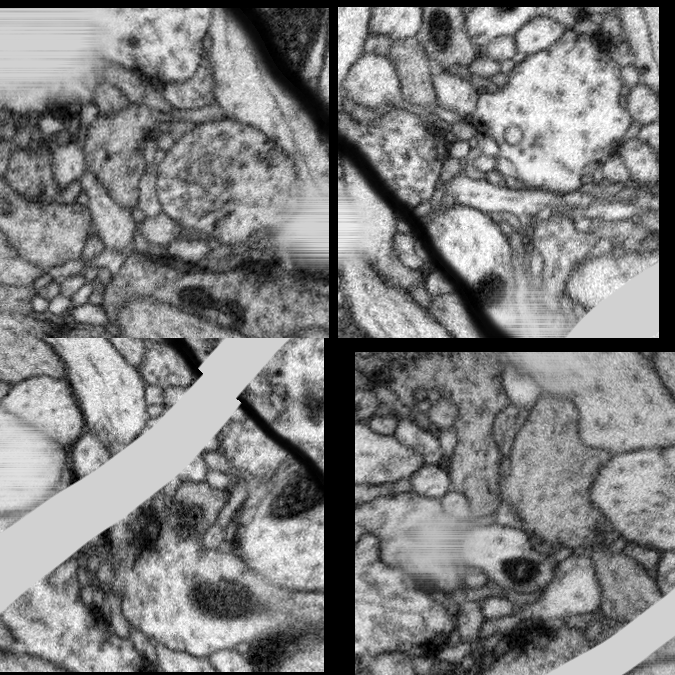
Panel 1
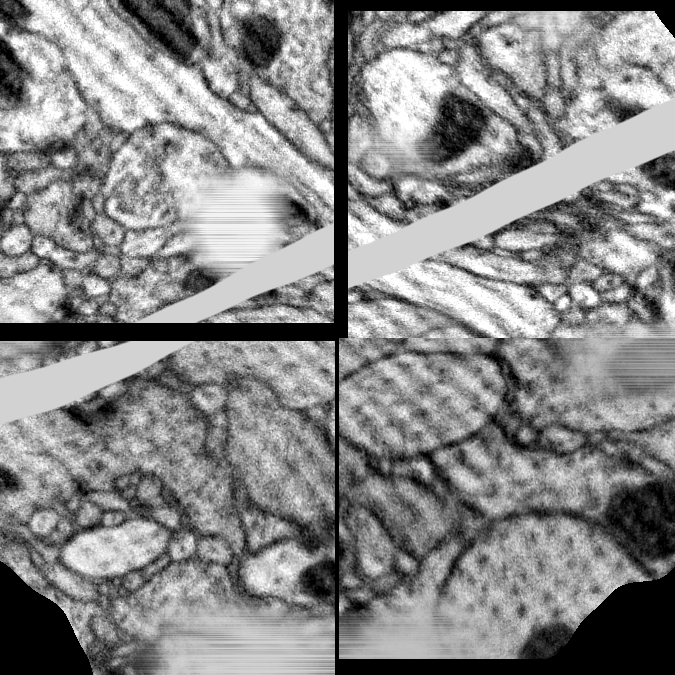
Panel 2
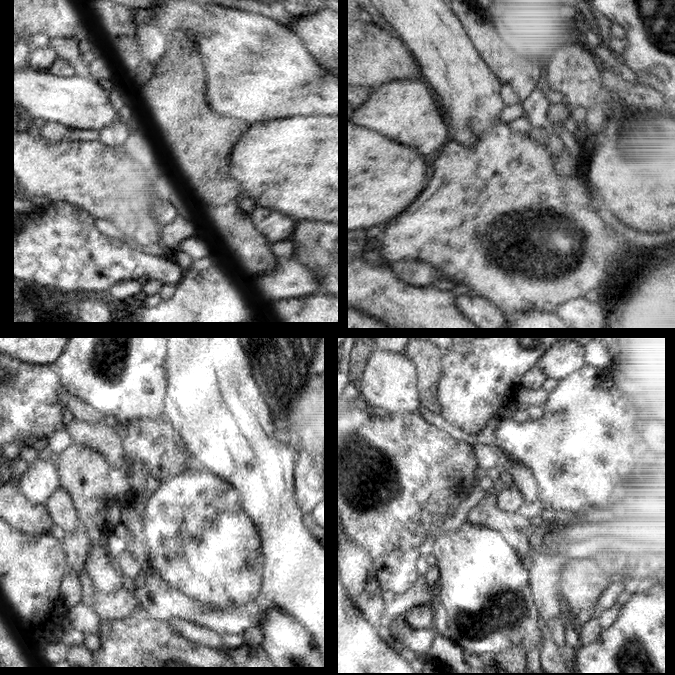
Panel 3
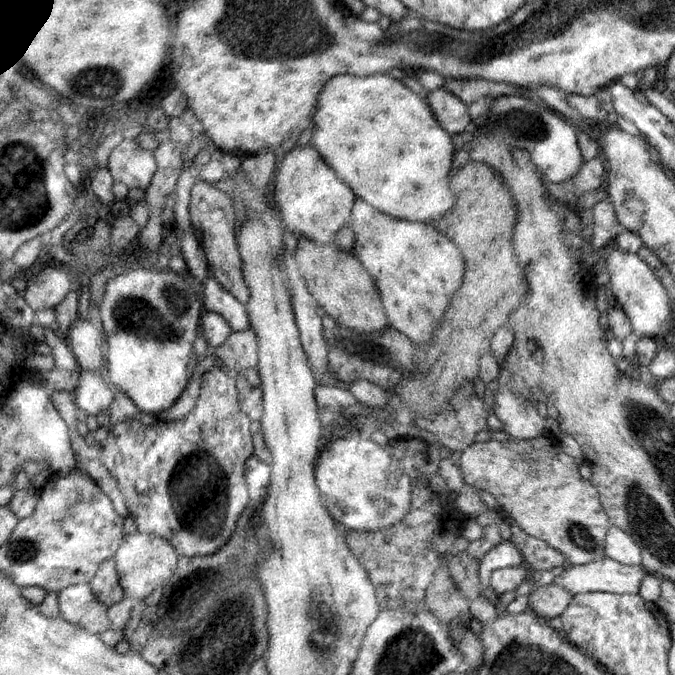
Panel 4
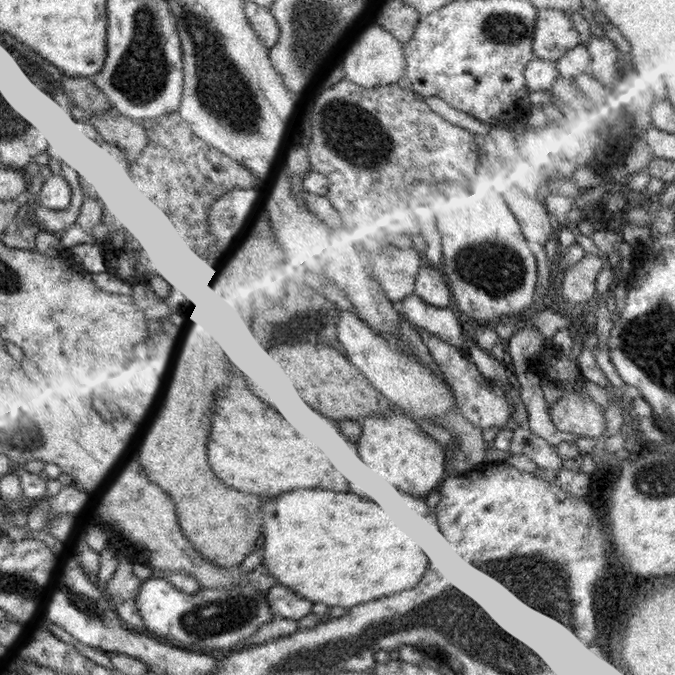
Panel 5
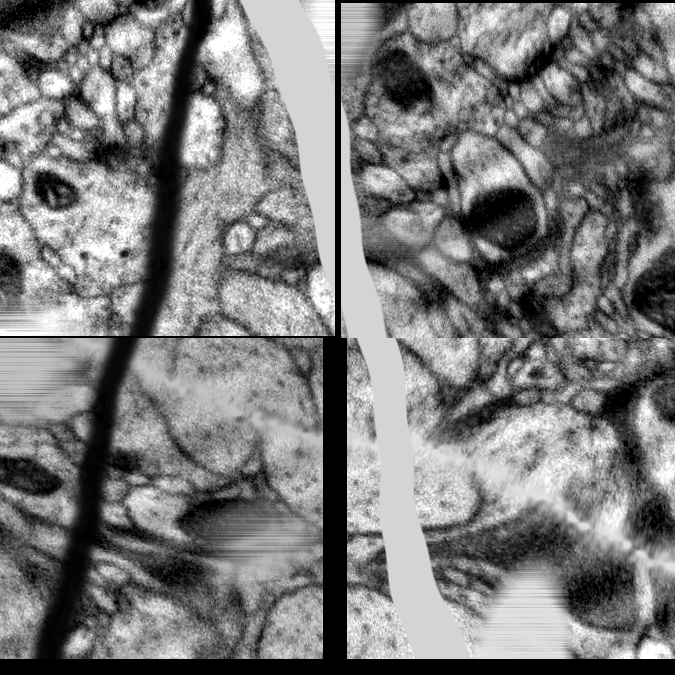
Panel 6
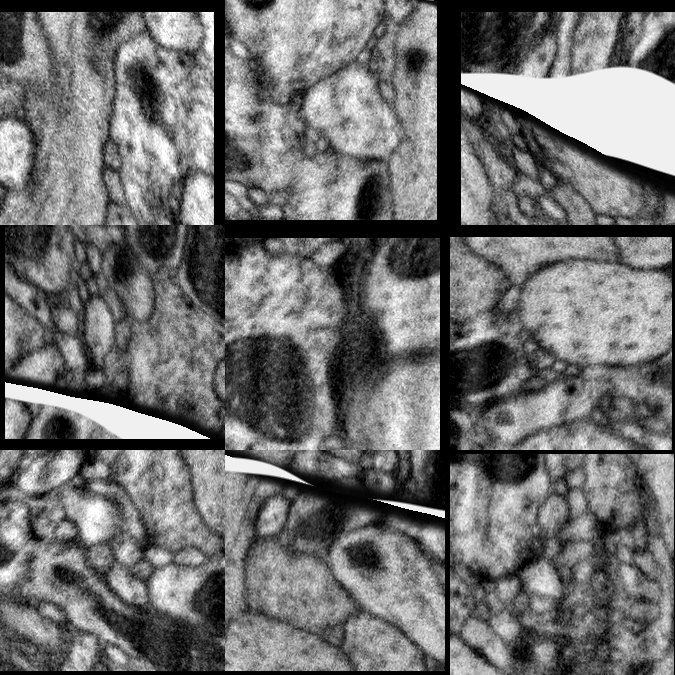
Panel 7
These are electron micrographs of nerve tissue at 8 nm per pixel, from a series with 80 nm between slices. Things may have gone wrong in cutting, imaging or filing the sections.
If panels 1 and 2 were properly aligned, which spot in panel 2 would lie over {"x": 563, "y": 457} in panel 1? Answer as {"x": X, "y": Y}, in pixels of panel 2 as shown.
{"x": 280, "y": 436}

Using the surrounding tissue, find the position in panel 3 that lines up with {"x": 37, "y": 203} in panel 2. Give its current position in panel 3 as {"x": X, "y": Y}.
{"x": 76, "y": 461}

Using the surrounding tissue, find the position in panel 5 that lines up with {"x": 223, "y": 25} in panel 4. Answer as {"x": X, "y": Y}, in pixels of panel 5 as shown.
{"x": 561, "y": 576}

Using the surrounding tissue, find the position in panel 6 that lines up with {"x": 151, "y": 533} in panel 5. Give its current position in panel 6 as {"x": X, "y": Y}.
{"x": 128, "y": 438}

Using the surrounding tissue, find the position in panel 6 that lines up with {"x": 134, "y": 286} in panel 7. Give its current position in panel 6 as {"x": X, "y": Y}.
{"x": 138, "y": 35}

